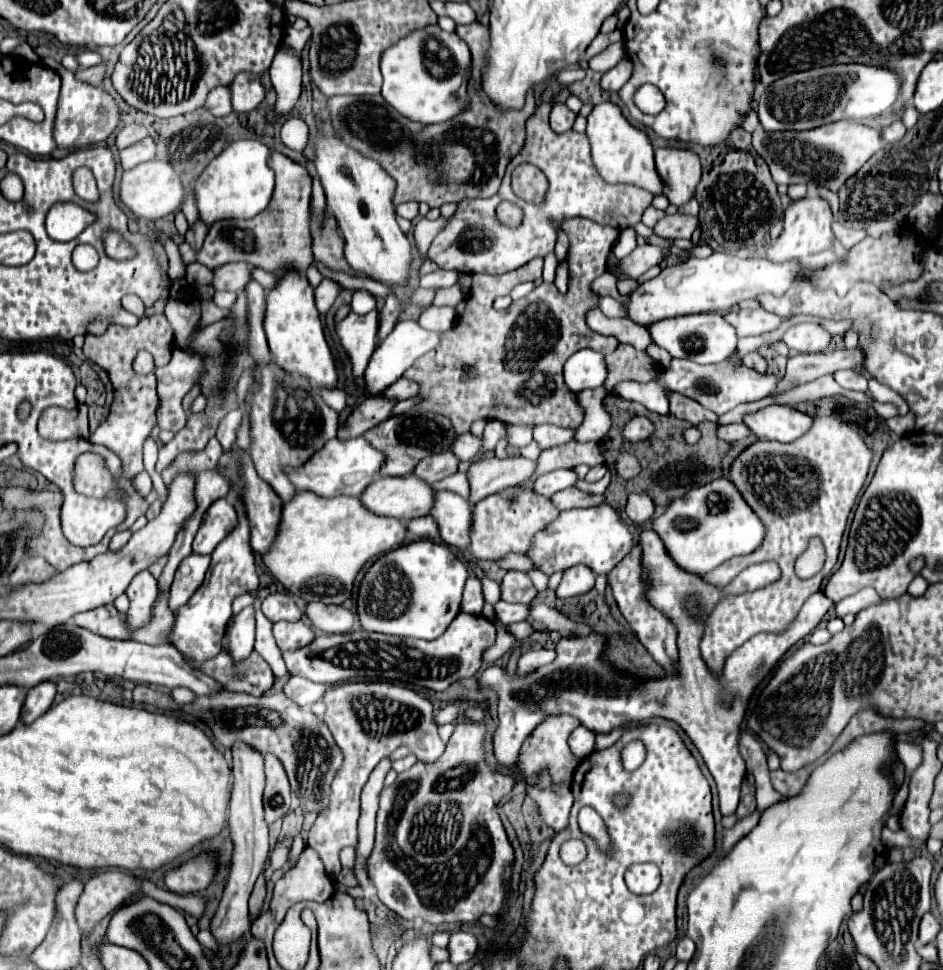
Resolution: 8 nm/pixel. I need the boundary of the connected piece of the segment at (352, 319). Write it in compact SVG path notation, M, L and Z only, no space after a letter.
M371 310L365 316L349 314L337 324L337 334L353 362L353 374L357 378L363 376L367 362L377 348L377 332L379 332L379 310Z

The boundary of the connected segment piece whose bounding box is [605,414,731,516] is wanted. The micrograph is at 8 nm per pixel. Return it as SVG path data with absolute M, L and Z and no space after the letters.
M651 414L649 418L653 424L655 424L655 436L665 440L667 446L671 448L669 456L665 456L663 460L657 460L651 452L649 452L649 440L641 440L641 442L627 442L627 446L637 446L637 458L641 460L641 472L631 478L631 480L623 480L621 476L613 476L605 496L607 496L607 502L613 504L621 514L625 514L625 502L627 502L627 496L629 492L645 492L653 498L655 502L655 516L661 516L667 506L683 496L687 490L691 488L699 488L699 486L705 486L717 478L723 478L725 476L725 470L723 470L723 458L727 456L727 452L731 450L731 446L727 442L723 442L721 438L717 438L717 426L711 424L711 422L703 422L699 424L699 430L701 430L701 440L695 444L695 446L689 446L685 440L683 440L683 430L689 428L691 424L685 422L685 420L677 420L675 416L659 416L659 414Z

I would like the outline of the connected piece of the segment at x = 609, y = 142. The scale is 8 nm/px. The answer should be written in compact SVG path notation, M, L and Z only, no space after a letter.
M613 102L597 104L591 110L591 114L587 116L587 136L589 136L589 142L591 142L593 162L599 170L599 174L607 182L637 184L639 188L645 188L653 194L663 194L663 188L659 186L659 174L655 174L651 142L641 130L633 128L623 118L619 106L615 106Z

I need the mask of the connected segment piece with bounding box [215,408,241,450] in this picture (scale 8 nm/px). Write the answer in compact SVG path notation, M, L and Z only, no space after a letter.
M241 408L229 412L217 426L217 440L223 446L223 450L231 450L233 442L235 442L235 426L239 426L239 418L241 418Z

